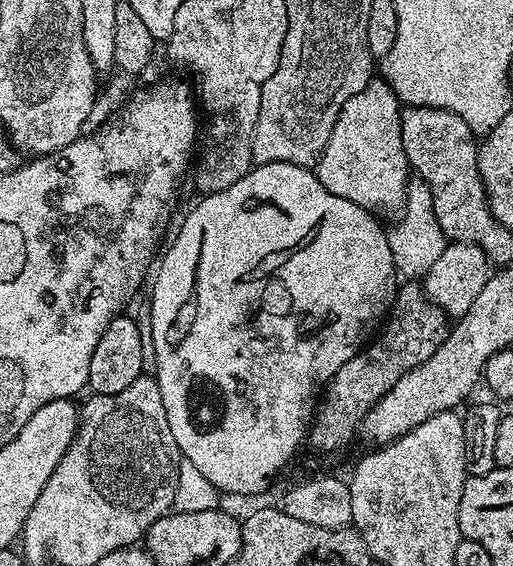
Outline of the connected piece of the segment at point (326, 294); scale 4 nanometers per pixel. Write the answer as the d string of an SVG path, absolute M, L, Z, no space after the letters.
M289 162L255 164L250 172L237 178L233 186L220 192L208 192L202 199L184 218L175 241L166 245L167 253L165 248L154 273L155 285L151 288L149 301L153 342L157 345L157 366L153 375L161 386L165 418L169 418L169 430L173 430L173 438L177 438L180 457L193 462L220 493L236 492L239 496L247 496L250 492L261 491L290 462L295 447L302 440L304 443L325 386L331 383L337 370L341 370L349 358L363 351L388 315L397 295L397 271L385 228L371 217L374 215L368 209L330 193L311 168Z

